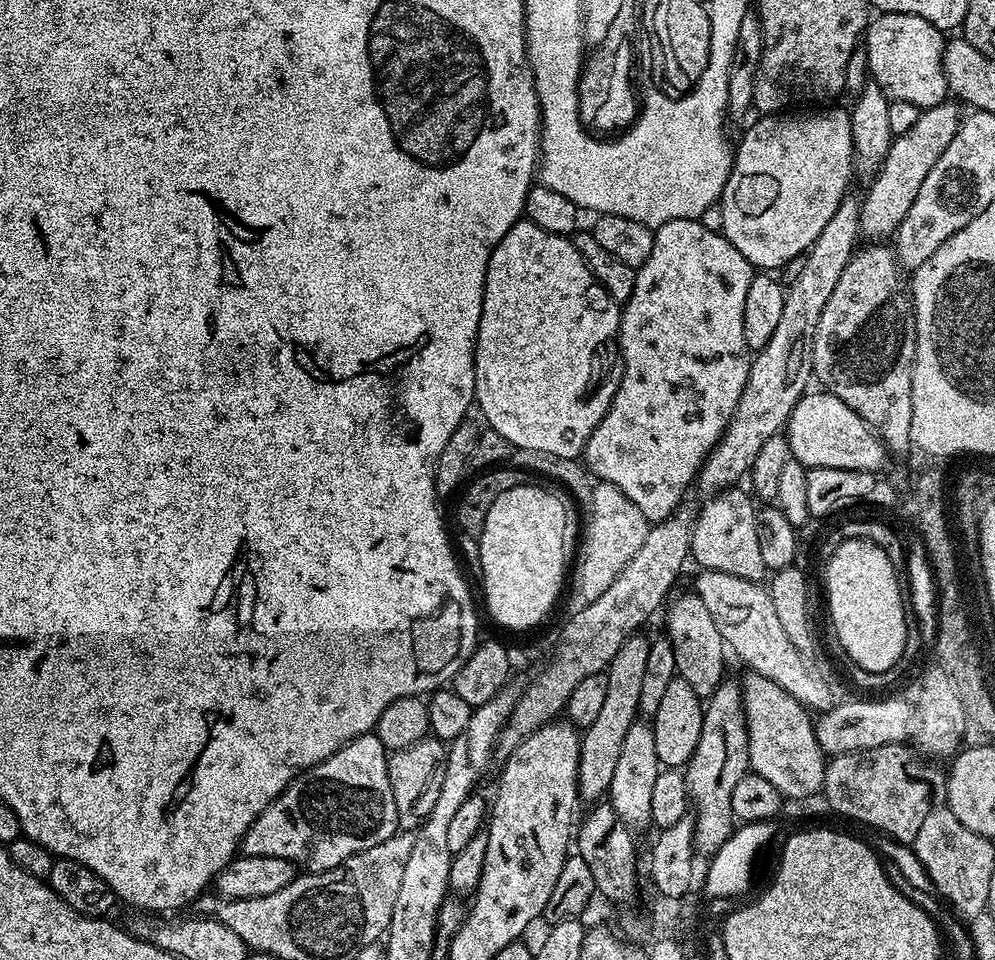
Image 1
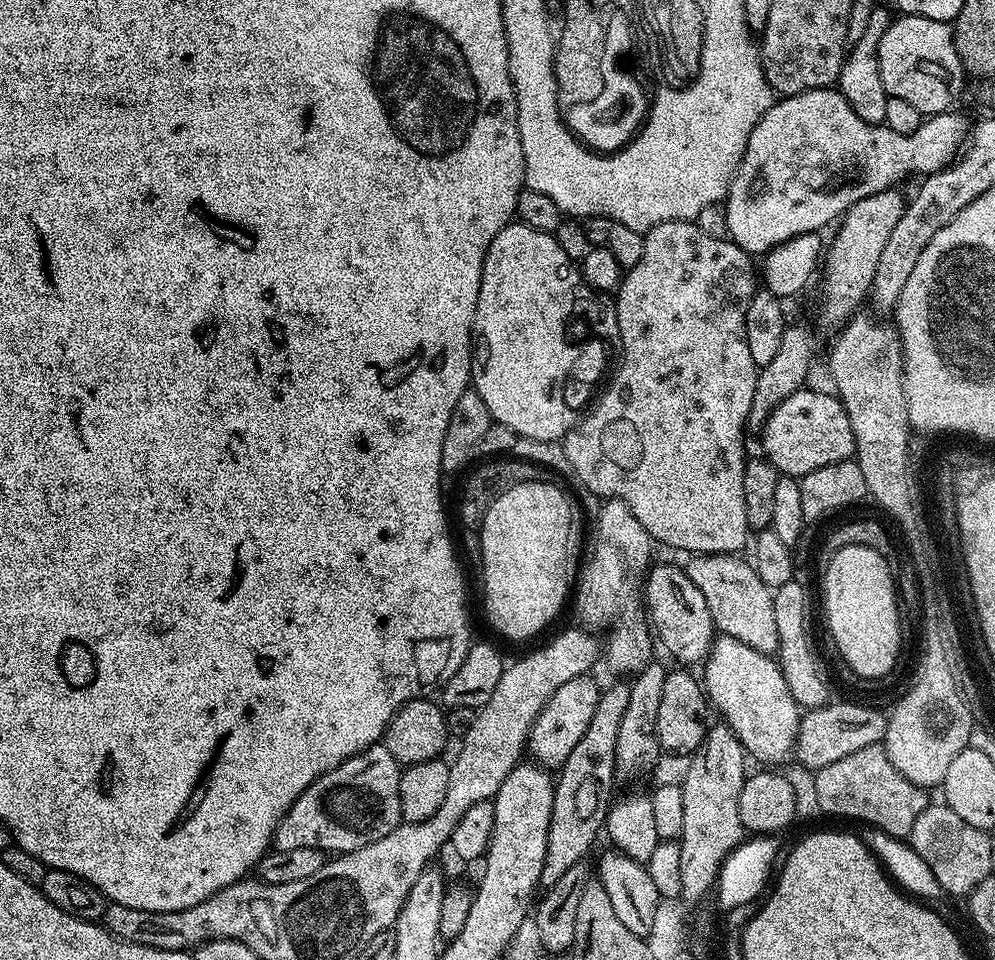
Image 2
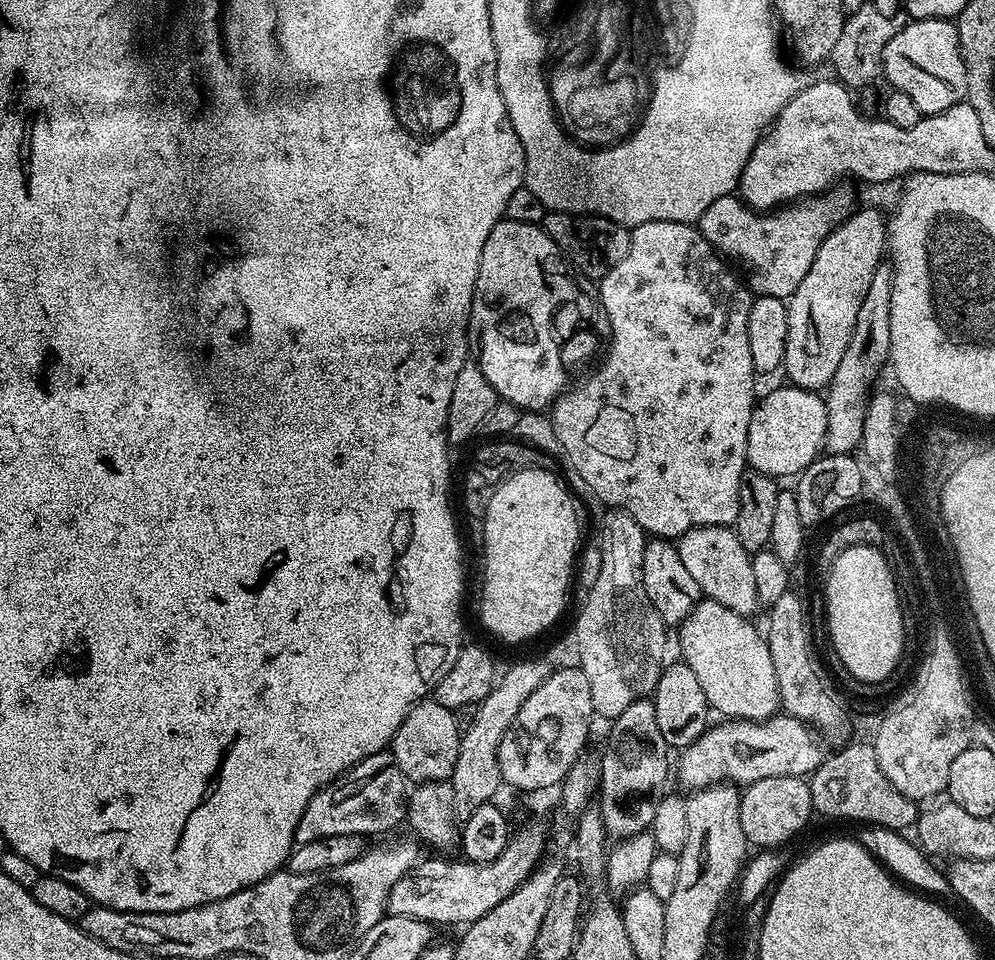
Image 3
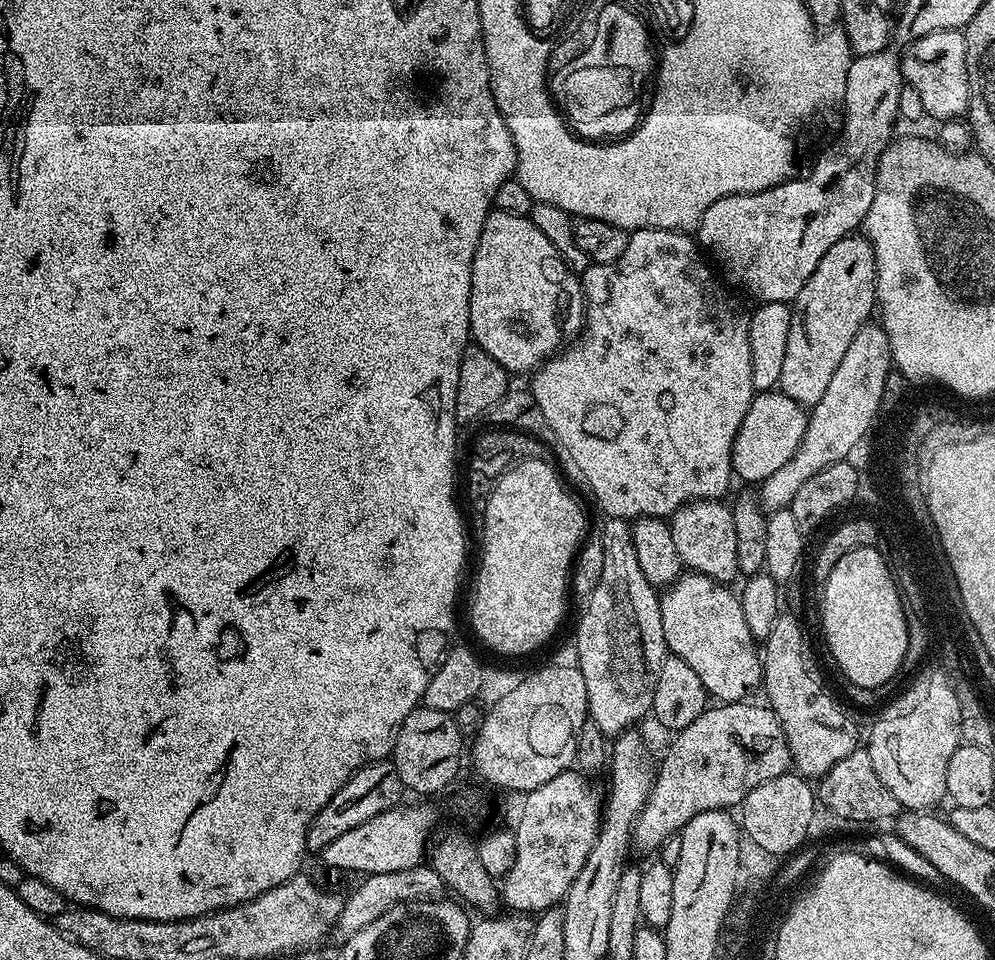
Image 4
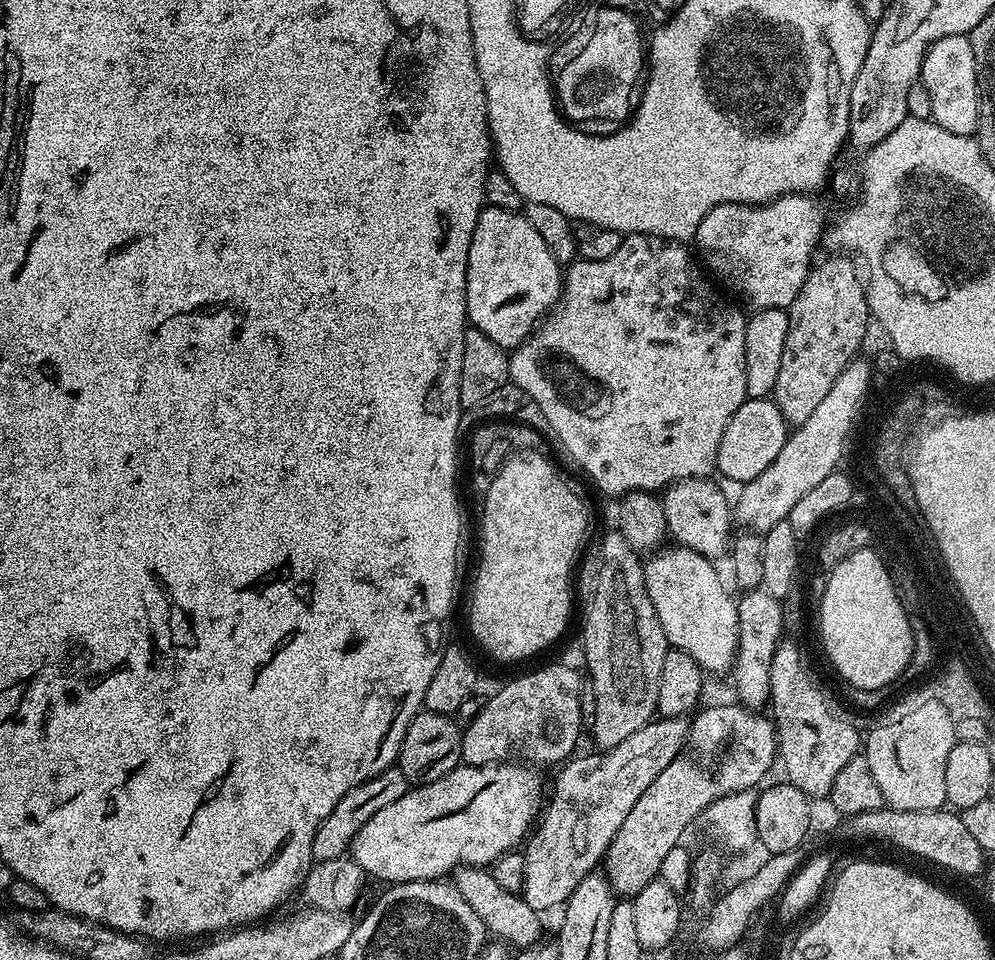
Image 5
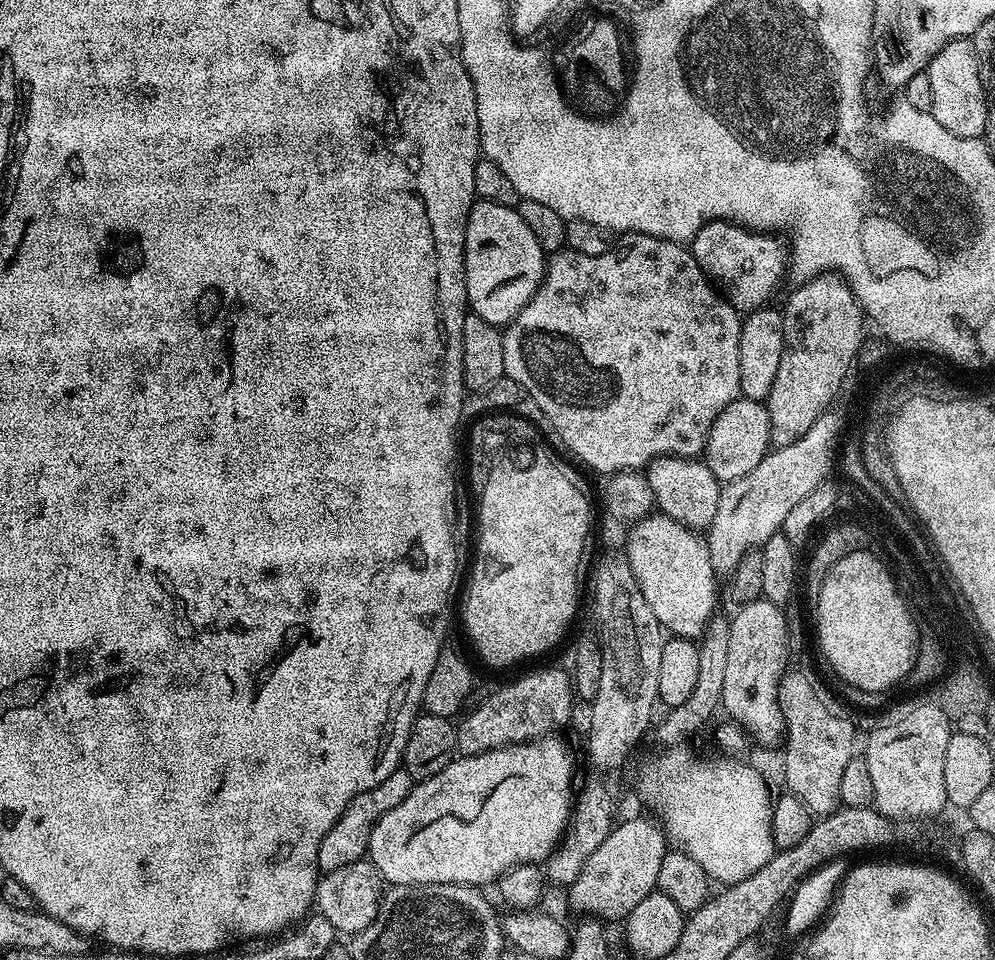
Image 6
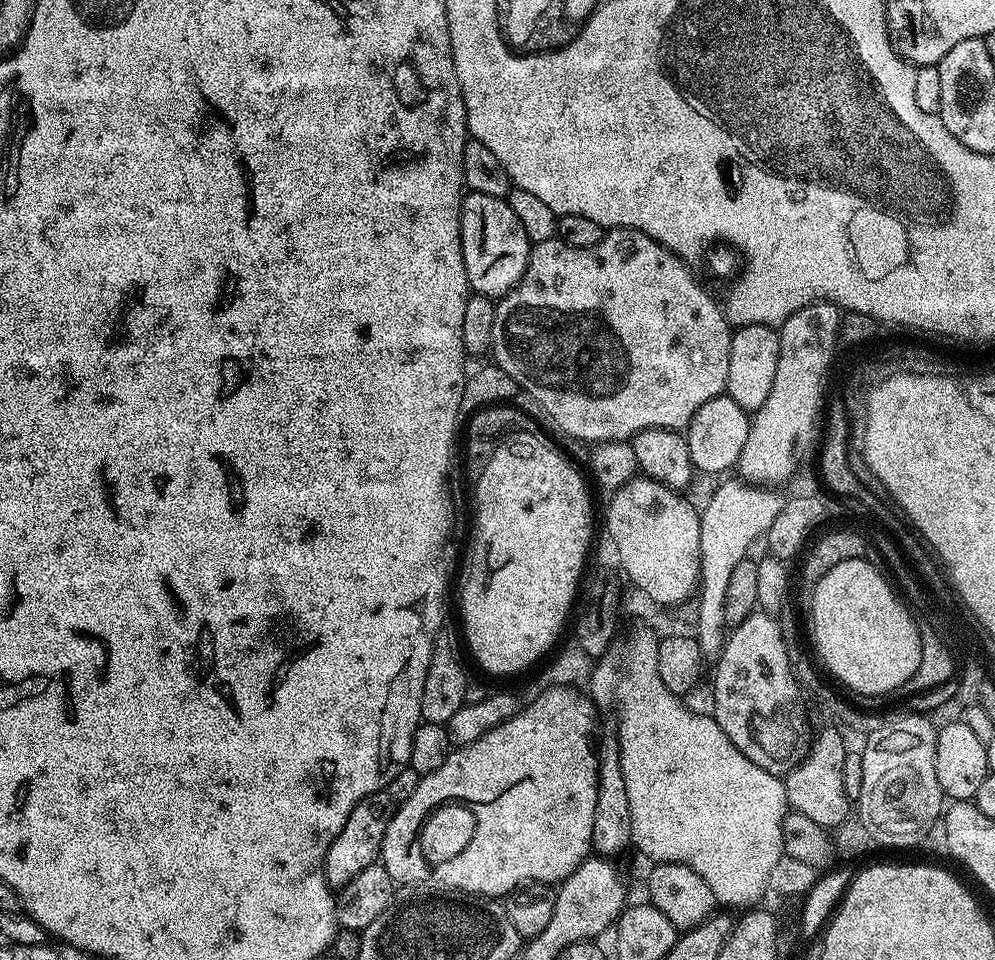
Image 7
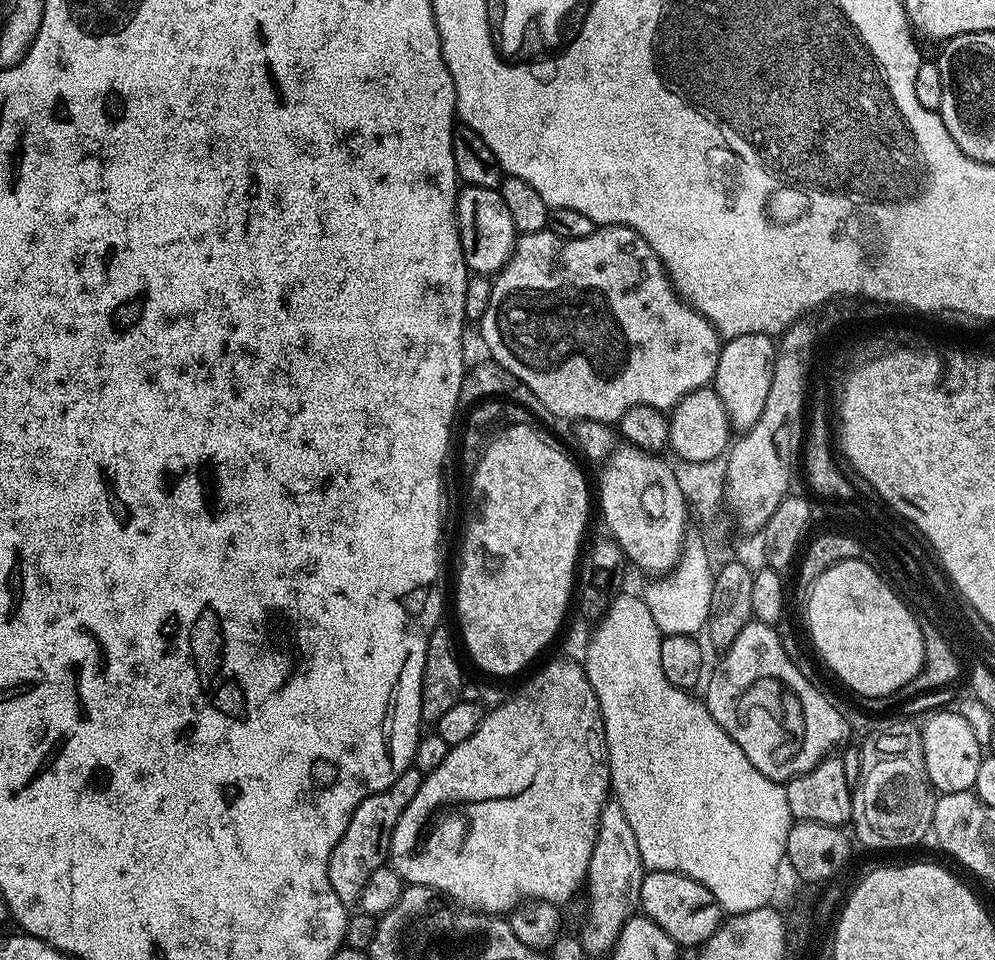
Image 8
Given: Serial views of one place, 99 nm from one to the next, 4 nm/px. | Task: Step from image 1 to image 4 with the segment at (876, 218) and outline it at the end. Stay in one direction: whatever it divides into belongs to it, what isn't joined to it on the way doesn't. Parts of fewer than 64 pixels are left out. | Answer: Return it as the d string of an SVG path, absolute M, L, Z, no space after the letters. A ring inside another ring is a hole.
M863 234L843 236L826 254L822 254L822 262L810 274L806 286L797 294L791 305L792 317L790 318L790 338L786 338L786 359L782 361L782 378L778 388L786 398L790 398L801 406L811 406L822 398L826 385L834 370L838 370L842 358L854 342L854 334L863 324L869 323L871 314L877 307L876 302L876 255L868 237Z

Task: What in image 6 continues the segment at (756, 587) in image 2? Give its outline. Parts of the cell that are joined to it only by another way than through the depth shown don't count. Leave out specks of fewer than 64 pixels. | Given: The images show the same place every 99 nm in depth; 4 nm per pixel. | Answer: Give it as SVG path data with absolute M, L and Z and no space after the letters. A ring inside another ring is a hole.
M658 456L646 466L655 507L663 515L682 522L693 530L706 530L714 522L718 510L721 481L709 470L703 459L690 456Z

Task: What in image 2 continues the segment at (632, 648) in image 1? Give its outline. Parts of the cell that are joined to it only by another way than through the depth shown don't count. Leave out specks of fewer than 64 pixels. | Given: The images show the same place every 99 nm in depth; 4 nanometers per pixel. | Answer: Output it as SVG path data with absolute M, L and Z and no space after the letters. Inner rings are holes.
M627 683L605 687L598 698L598 706L590 717L590 726L582 734L578 746L570 750L570 758L558 769L555 777L556 793L554 810L546 844L546 862L542 866L541 885L545 889L554 886L570 866L581 863L584 855L592 848L596 835L601 835L608 819L608 810L614 803L612 787L618 784L616 778L616 751L618 730L630 703L630 688Z

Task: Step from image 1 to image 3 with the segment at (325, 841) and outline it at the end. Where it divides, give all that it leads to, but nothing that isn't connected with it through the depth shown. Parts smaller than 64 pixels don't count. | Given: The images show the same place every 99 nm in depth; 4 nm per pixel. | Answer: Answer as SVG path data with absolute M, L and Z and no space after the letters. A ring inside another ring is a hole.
M385 750L358 762L339 780L319 788L310 798L306 810L296 827L296 844L314 842L318 838L338 835L380 836L391 828L403 825L406 820L406 781L398 770L391 751Z

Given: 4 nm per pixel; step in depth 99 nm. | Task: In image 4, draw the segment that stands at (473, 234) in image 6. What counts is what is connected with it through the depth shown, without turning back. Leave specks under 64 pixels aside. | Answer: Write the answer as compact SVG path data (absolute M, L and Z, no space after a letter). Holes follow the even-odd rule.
M489 212L472 263L471 339L510 374L528 374L539 368L560 342L556 307L568 276L568 265L532 219Z

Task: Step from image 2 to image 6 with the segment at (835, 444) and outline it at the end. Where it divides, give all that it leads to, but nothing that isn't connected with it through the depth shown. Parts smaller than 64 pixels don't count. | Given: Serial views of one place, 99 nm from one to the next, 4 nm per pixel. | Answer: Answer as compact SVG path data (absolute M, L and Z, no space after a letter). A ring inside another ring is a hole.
M738 398L714 418L708 431L708 443L702 459L716 479L721 482L737 480L742 474L750 474L758 462L768 455L772 431L769 430L768 409L759 400Z

